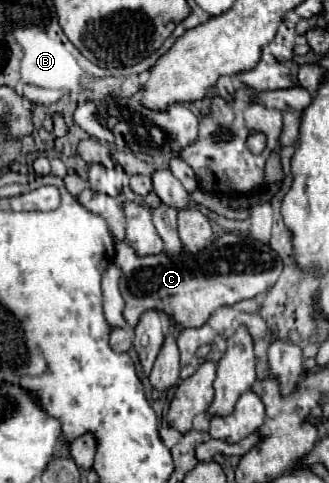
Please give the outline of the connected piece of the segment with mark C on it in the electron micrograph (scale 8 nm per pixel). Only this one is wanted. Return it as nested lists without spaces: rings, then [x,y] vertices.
[[[225,233],[197,255],[181,253],[173,259],[165,253],[139,257],[121,241],[117,243],[115,263],[123,273],[119,285],[125,299],[123,317],[131,327],[147,309],[165,311],[181,327],[201,327],[215,309],[269,291],[281,275],[281,257],[267,243],[235,233]]]

